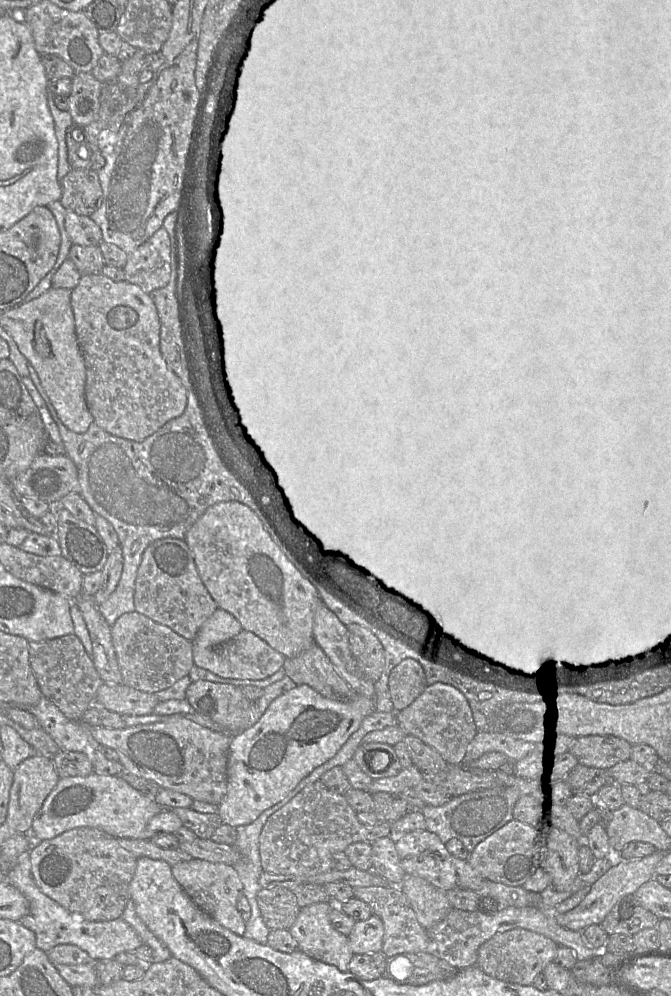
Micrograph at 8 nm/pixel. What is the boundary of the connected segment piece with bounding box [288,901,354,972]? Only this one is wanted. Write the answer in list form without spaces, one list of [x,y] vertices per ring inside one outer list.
[[[330,901],[302,907],[288,930],[297,941],[298,950],[315,960],[337,967],[341,972],[348,972],[354,953],[350,948],[348,937],[336,930],[330,922],[329,913],[334,905],[336,904]]]

